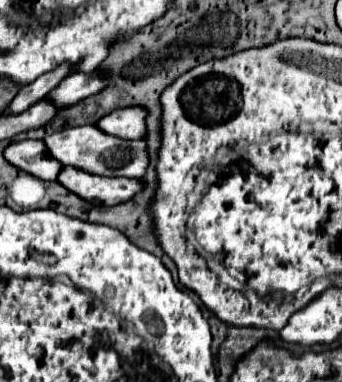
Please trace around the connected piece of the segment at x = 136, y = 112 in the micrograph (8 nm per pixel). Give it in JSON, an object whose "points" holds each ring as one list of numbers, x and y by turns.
{"points":[[143,106,119,108,101,118,97,126,101,126,101,130,105,130,107,134,125,140,139,140,147,136,147,110]]}

